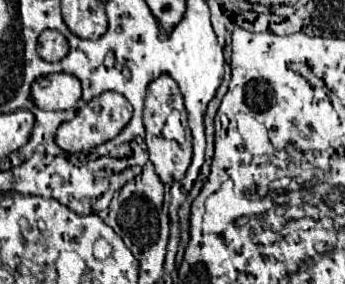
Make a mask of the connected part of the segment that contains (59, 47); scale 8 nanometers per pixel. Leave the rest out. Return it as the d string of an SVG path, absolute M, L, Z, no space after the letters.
M44 30L40 36L38 36L38 56L46 62L58 62L66 56L66 52L70 50L68 44L66 44L66 38L56 32L56 30Z

